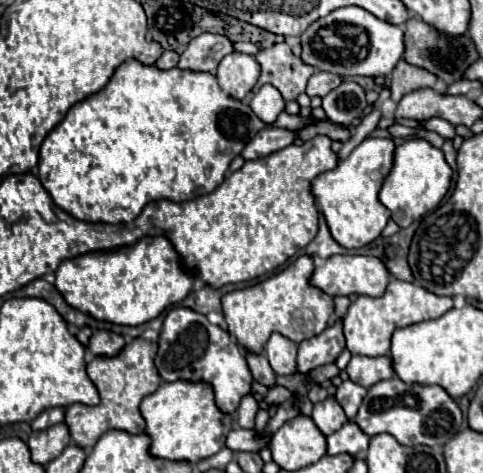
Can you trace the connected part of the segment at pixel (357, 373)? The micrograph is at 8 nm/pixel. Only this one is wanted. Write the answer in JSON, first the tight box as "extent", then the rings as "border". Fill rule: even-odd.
{"extent":[346,355,394,387],"border":[[[354,355],[346,367],[346,373],[354,383],[362,387],[372,387],[378,381],[394,377],[394,367],[390,355],[382,355],[382,357]]]}

